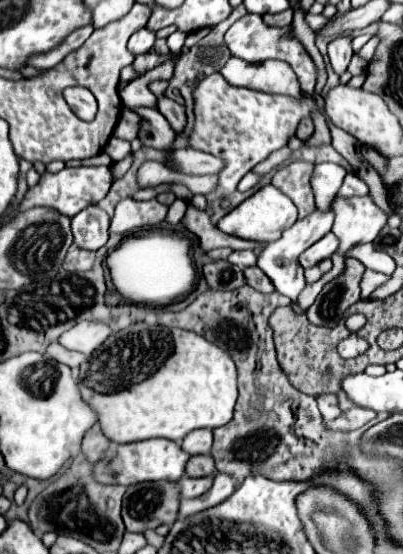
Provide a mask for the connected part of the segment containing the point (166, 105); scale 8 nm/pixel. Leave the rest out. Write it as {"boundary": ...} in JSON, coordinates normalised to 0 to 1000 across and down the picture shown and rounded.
{"boundary":[[[392,173],[392,199],[402,202],[402,209],[422,220],[422,227],[447,238],[462,224],[462,206],[457,206],[457,191],[447,191],[442,184],[412,177],[412,173]]]}

